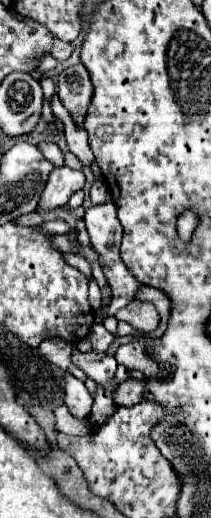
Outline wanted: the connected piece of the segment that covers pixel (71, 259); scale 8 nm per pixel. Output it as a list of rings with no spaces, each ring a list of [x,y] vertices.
[[[66,255],[66,259],[68,259],[68,263],[72,265],[72,267],[76,267],[76,269],[80,269],[88,279],[92,277],[92,269],[90,269],[90,263],[82,257],[82,255]]]

